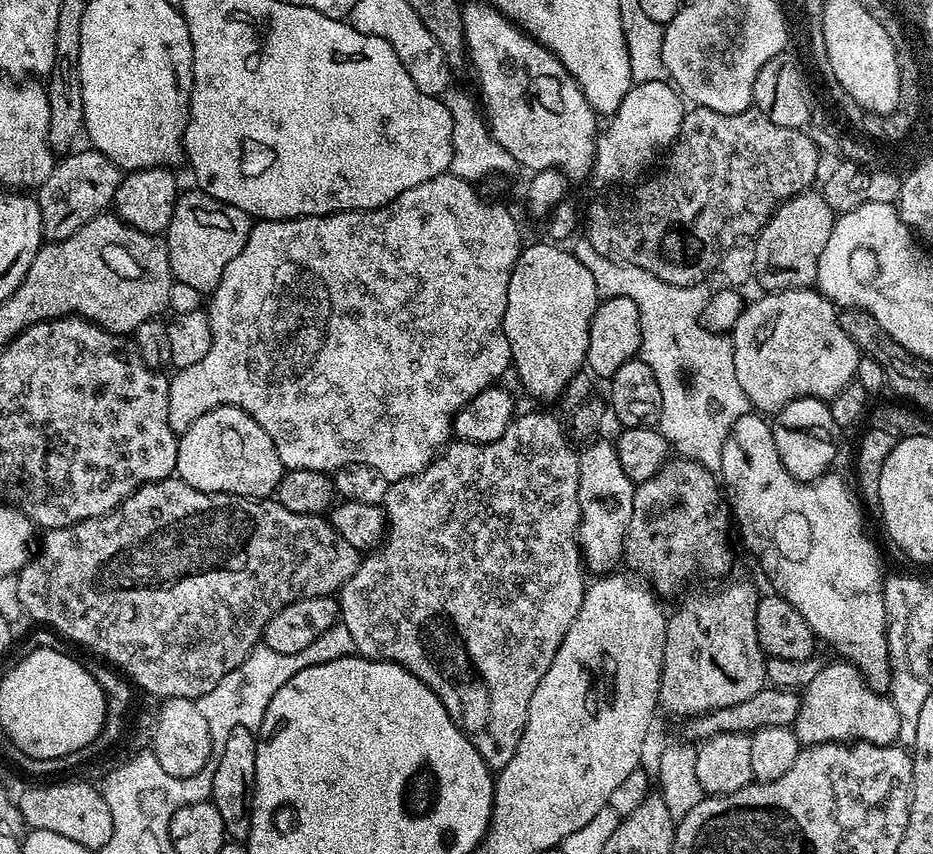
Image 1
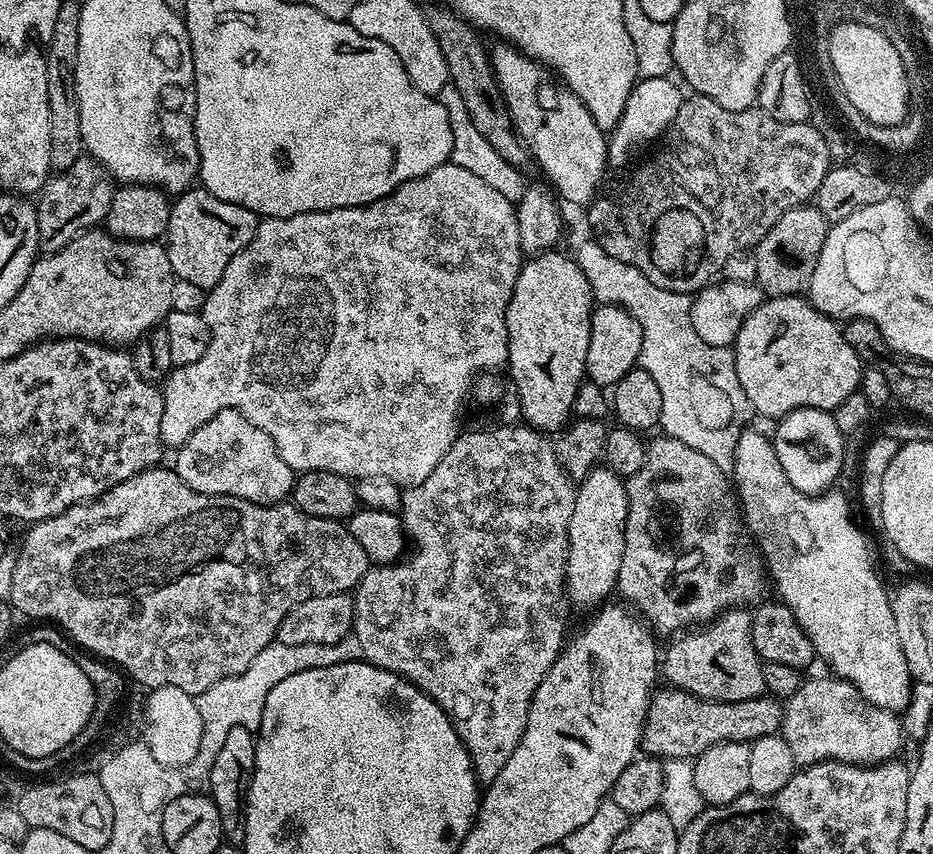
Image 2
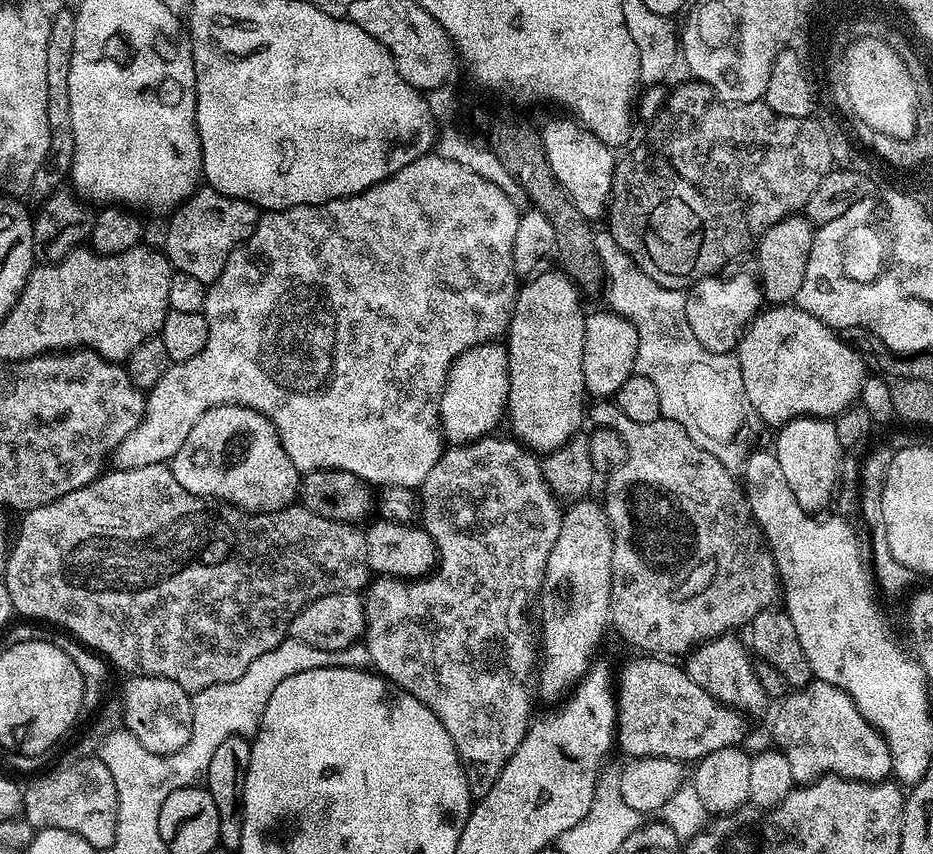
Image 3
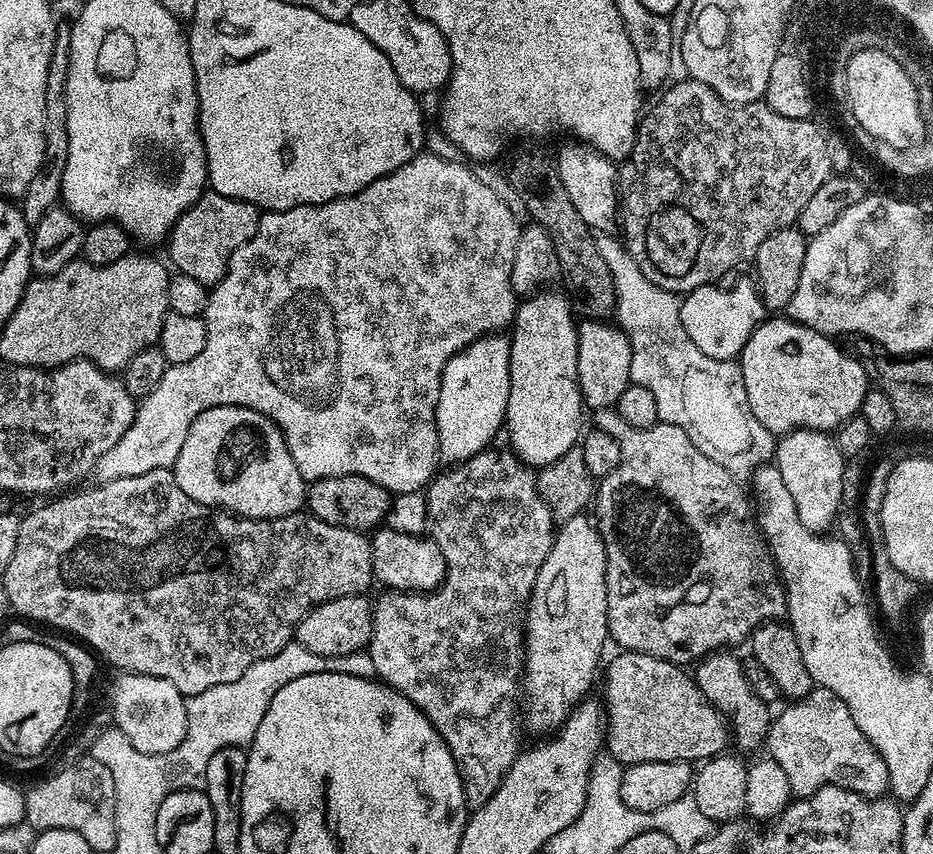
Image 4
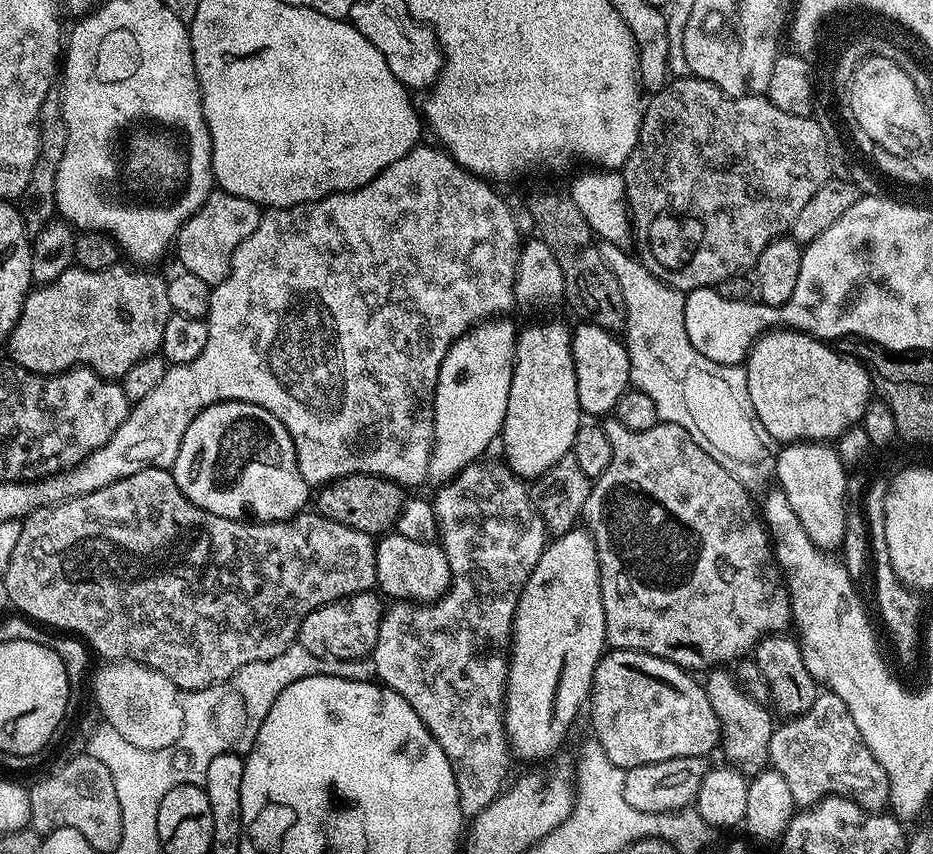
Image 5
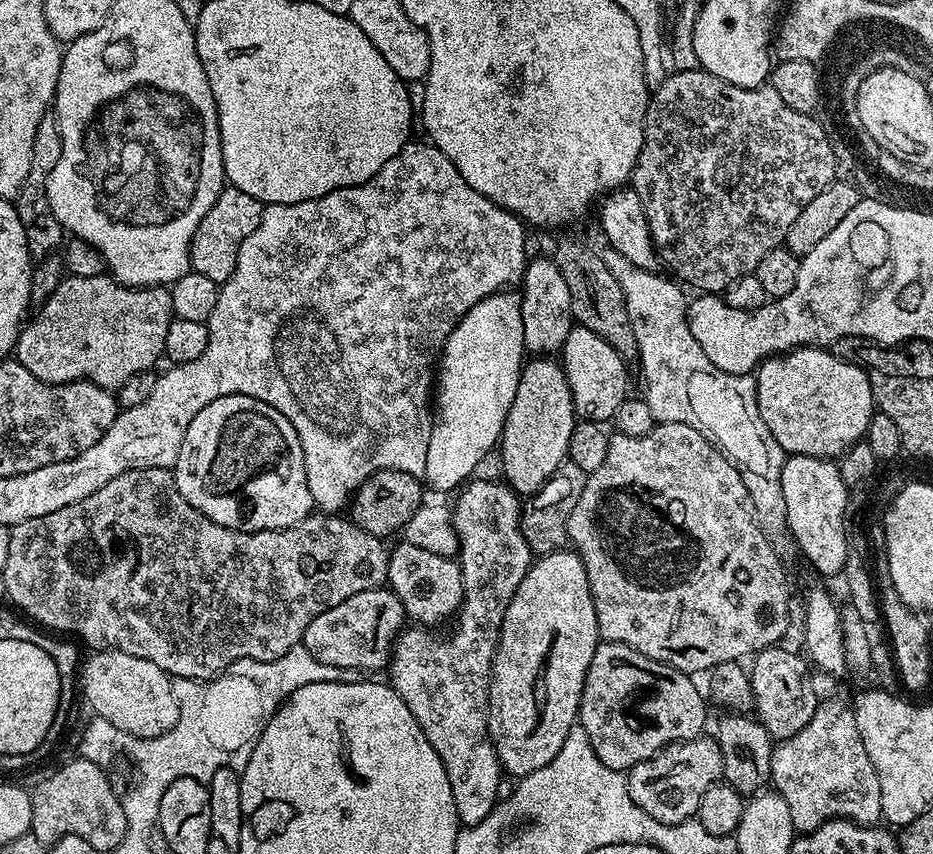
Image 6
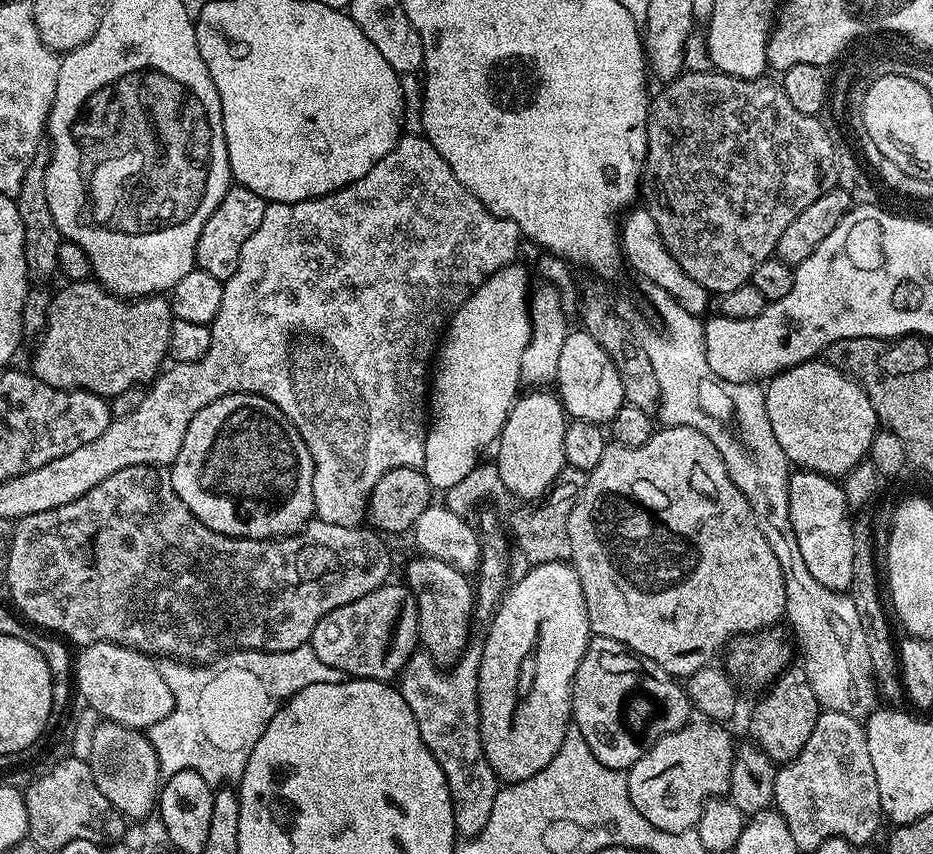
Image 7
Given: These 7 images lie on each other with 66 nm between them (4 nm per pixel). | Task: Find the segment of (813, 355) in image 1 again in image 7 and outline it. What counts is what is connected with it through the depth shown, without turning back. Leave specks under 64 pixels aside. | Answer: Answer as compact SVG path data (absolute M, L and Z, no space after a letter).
M823 358L807 360L772 377L764 388L764 401L770 430L774 430L778 446L782 446L782 454L786 454L789 465L806 472L833 478L847 476L868 456L872 439L878 431L876 411L870 406L870 398L859 380L847 376Z

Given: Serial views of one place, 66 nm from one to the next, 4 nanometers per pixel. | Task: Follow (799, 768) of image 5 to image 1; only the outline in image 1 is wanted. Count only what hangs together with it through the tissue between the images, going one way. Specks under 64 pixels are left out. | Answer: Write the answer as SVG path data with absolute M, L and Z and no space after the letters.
M825 663L810 686L802 690L800 713L794 731L801 745L863 742L896 744L899 738L898 710L890 695L875 692L868 680L850 663Z

